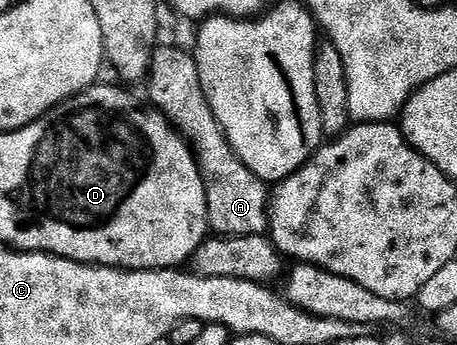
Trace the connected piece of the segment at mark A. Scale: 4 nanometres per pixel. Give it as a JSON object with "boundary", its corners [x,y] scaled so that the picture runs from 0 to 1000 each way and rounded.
{"boundary":[[[363,125],[337,151],[324,226],[335,313],[405,397],[407,417],[425,435],[433,490],[451,533],[460,664],[490,687],[580,678],[591,646],[586,609],[593,551],[584,528],[571,525],[503,429],[495,383],[473,345],[442,261],[438,206],[422,151],[407,145],[405,154],[387,136],[387,128]]]}

